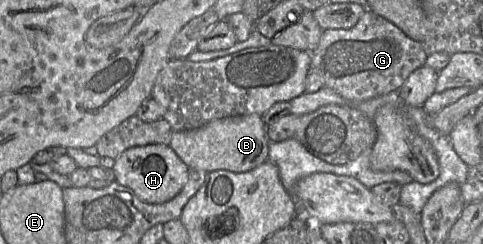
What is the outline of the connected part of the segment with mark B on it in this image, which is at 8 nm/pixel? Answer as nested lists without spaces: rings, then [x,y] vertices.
[[[257,114],[216,119],[197,129],[174,131],[169,146],[189,169],[207,173],[216,170],[248,172],[266,162],[269,155],[266,124]]]

